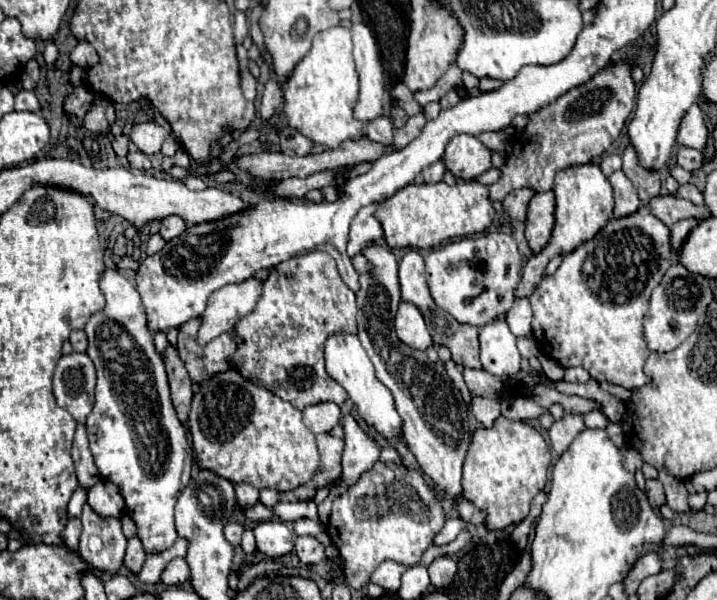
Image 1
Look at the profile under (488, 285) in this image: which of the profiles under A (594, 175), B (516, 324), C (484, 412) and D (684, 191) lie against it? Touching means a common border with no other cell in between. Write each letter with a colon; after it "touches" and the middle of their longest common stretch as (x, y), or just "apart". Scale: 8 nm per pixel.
A: touches (519, 280)
B: touches (510, 307)
C: apart
D: apart

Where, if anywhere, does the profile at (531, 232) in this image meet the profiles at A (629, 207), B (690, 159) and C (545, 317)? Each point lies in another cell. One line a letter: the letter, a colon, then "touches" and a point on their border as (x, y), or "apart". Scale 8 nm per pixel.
A: apart
B: apart
C: apart

